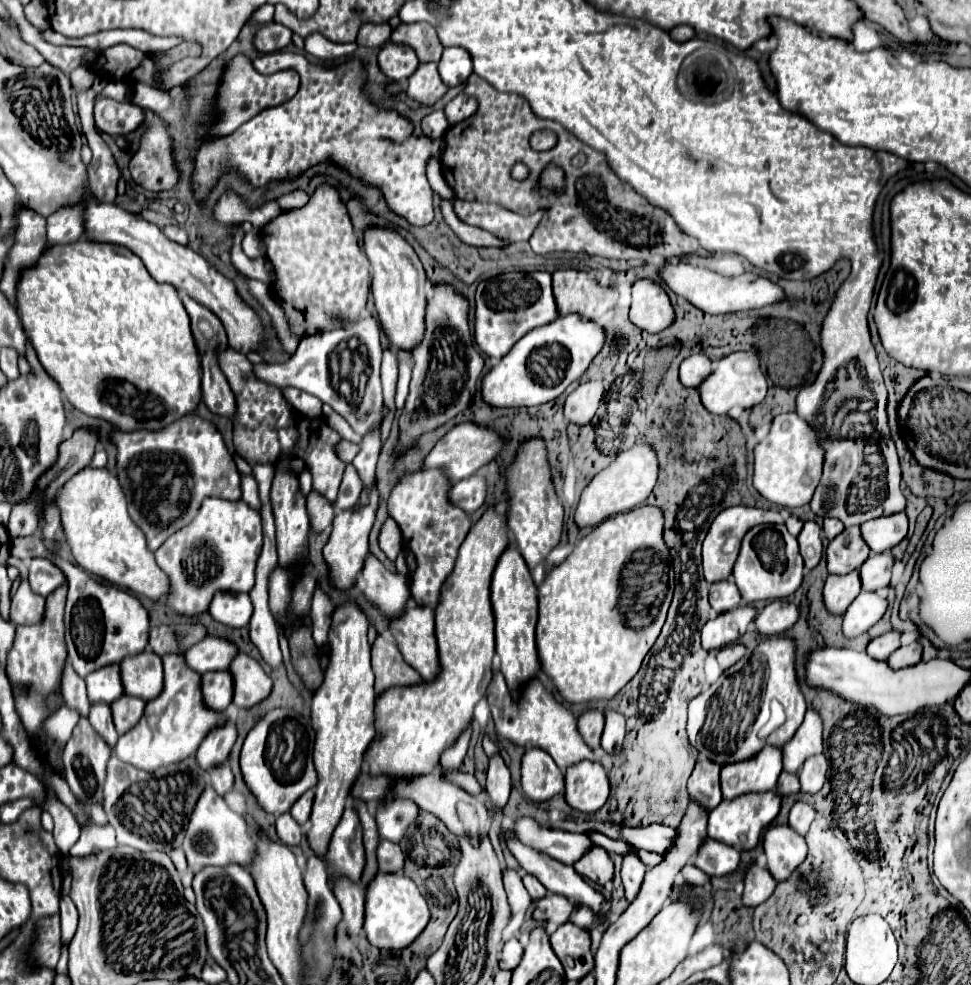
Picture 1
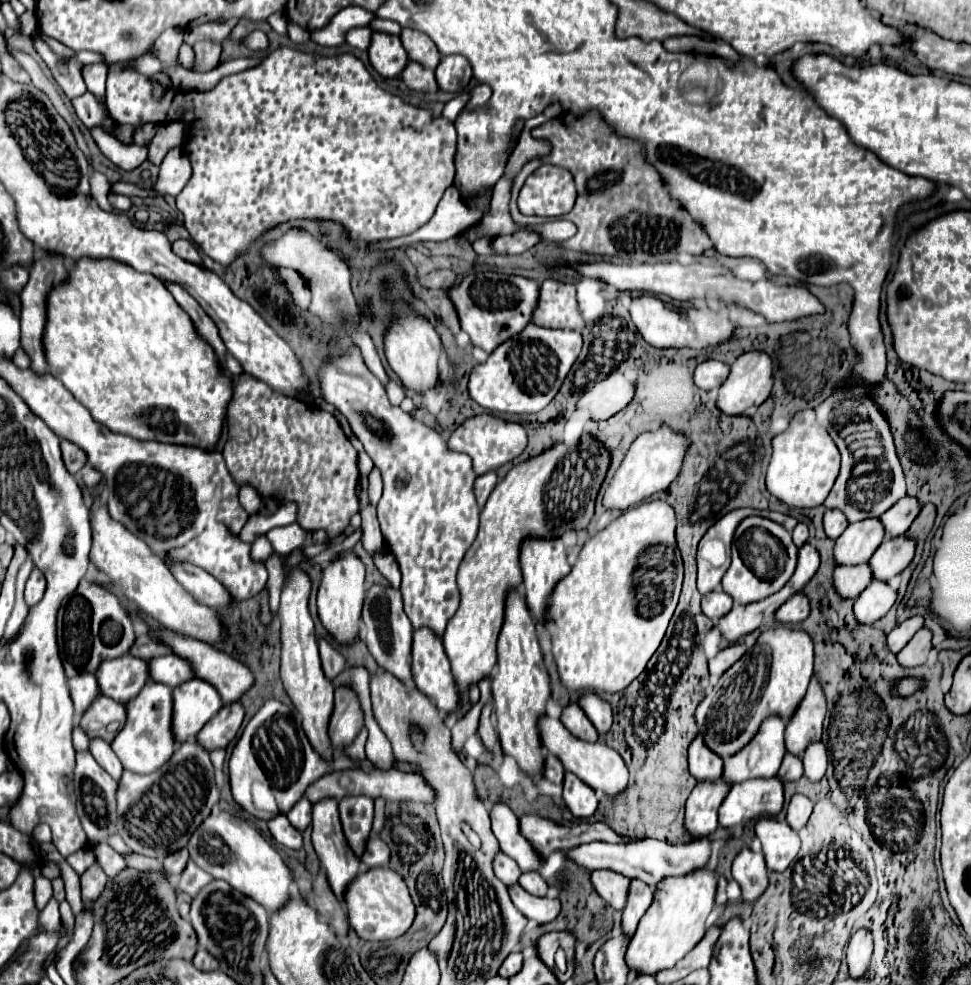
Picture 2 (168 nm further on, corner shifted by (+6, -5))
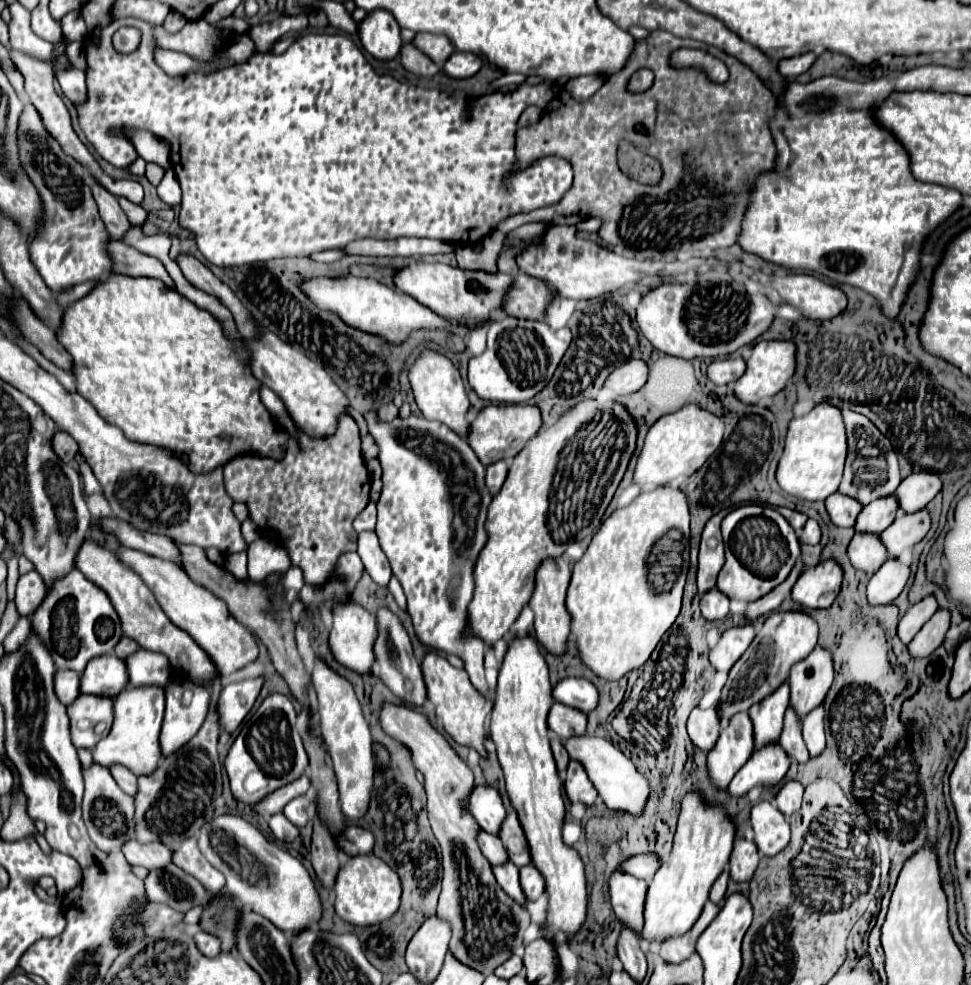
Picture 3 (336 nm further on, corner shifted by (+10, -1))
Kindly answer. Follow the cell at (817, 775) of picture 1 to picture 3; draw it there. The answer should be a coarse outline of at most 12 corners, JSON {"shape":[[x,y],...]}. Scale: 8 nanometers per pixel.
{"shape":[[825,707],[803,717],[803,739],[809,755],[825,749]]}

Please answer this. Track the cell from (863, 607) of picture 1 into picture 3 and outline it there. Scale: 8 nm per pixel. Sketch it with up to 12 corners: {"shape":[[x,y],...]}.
{"shape":[[887,559],[867,585],[871,605],[893,603],[911,569]]}

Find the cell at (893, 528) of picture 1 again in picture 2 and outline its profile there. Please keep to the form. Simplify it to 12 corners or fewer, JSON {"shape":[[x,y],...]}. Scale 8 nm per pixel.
{"shape":[[903,497],[879,521],[887,537],[901,537],[921,511],[915,497]]}

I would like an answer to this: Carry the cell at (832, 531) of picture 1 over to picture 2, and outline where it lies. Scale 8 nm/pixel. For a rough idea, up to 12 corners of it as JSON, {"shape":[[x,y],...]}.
{"shape":[[825,511],[823,529],[837,539],[849,523],[843,513]]}

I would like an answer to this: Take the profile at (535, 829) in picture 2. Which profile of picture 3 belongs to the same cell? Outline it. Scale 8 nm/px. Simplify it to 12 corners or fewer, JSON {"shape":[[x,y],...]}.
{"shape":[[509,813],[499,839],[517,867],[531,863],[517,813]]}

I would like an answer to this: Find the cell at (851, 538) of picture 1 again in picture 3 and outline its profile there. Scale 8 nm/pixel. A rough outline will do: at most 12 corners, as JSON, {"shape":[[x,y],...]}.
{"shape":[[895,495],[859,513],[855,531],[883,533],[897,517]]}

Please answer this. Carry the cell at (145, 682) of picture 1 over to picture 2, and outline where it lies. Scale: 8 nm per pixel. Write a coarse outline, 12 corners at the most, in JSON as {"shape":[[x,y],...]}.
{"shape":[[133,655],[103,661],[101,695],[129,703],[149,681]]}

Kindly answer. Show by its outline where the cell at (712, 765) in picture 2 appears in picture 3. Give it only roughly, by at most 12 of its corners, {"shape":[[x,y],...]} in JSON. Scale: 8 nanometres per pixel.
{"shape":[[719,703],[695,707],[687,721],[691,741],[705,753],[721,729]]}

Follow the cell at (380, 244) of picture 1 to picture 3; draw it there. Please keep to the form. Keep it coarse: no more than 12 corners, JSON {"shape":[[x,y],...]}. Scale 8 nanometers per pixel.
{"shape":[[425,349],[409,371],[423,417],[463,439],[471,403],[459,371]]}

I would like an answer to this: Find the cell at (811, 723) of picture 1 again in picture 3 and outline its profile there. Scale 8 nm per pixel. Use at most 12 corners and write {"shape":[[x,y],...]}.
{"shape":[[817,645],[791,667],[791,705],[801,719],[823,703],[833,653]]}

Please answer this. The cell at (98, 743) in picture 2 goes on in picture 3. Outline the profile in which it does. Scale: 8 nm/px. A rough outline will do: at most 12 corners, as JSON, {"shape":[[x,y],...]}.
{"shape":[[113,765],[111,775],[127,793],[137,793],[137,777],[121,765]]}

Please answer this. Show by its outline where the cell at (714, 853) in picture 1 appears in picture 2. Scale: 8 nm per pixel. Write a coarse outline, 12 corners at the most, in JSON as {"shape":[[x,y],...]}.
{"shape":[[711,841],[585,843],[563,851],[583,869],[611,869],[655,885],[689,875]]}

